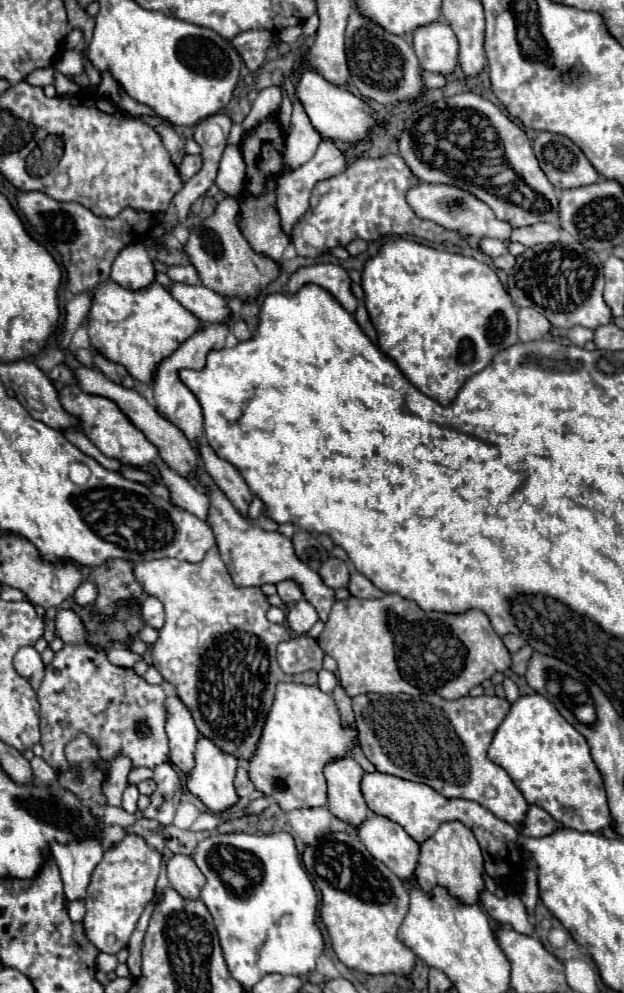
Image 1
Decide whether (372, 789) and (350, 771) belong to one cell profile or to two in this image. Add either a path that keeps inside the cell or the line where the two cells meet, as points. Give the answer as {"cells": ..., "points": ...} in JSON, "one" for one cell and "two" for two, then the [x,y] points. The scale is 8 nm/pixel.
{"cells":"two","points":[[364,773],[363,780],[361,781],[361,791],[365,796],[365,801],[367,802],[367,807],[369,807],[371,814]]}

